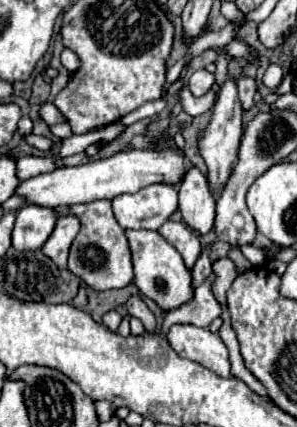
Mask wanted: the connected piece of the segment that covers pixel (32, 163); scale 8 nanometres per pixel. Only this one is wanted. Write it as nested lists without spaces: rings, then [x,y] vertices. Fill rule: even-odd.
[[[21,157],[17,161],[17,177],[21,181],[33,177],[33,175],[39,175],[39,173],[47,173],[55,167],[55,157]]]

